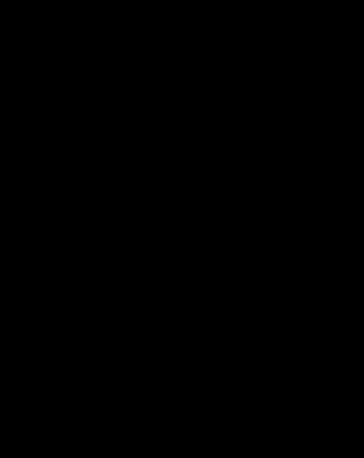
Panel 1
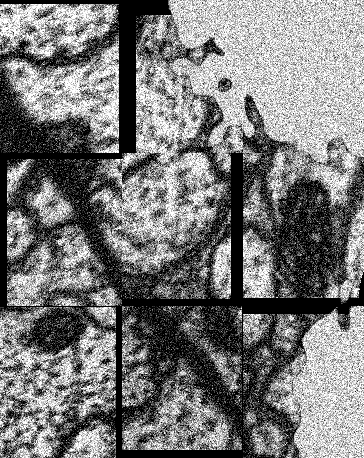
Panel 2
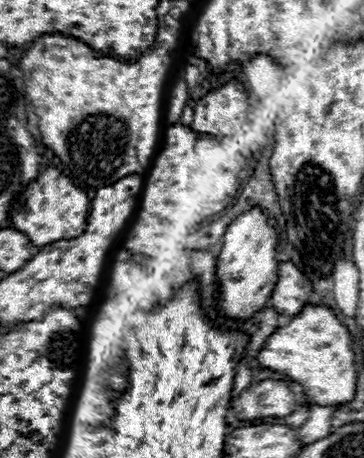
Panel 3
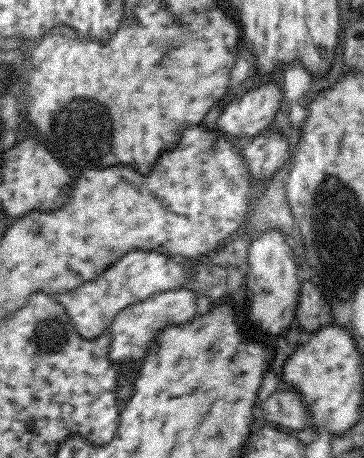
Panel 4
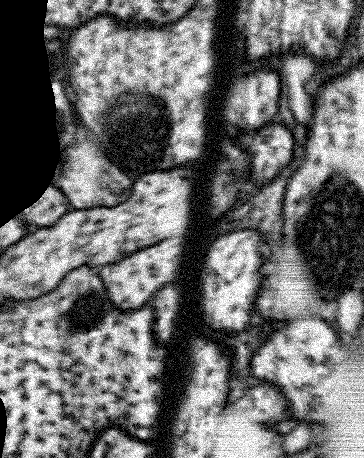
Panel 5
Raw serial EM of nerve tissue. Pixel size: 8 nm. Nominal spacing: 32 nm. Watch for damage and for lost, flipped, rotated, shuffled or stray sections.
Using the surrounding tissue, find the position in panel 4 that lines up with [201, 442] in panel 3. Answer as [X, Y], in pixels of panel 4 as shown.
[224, 428]

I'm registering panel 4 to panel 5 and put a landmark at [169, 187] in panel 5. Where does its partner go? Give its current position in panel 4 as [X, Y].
[113, 191]

